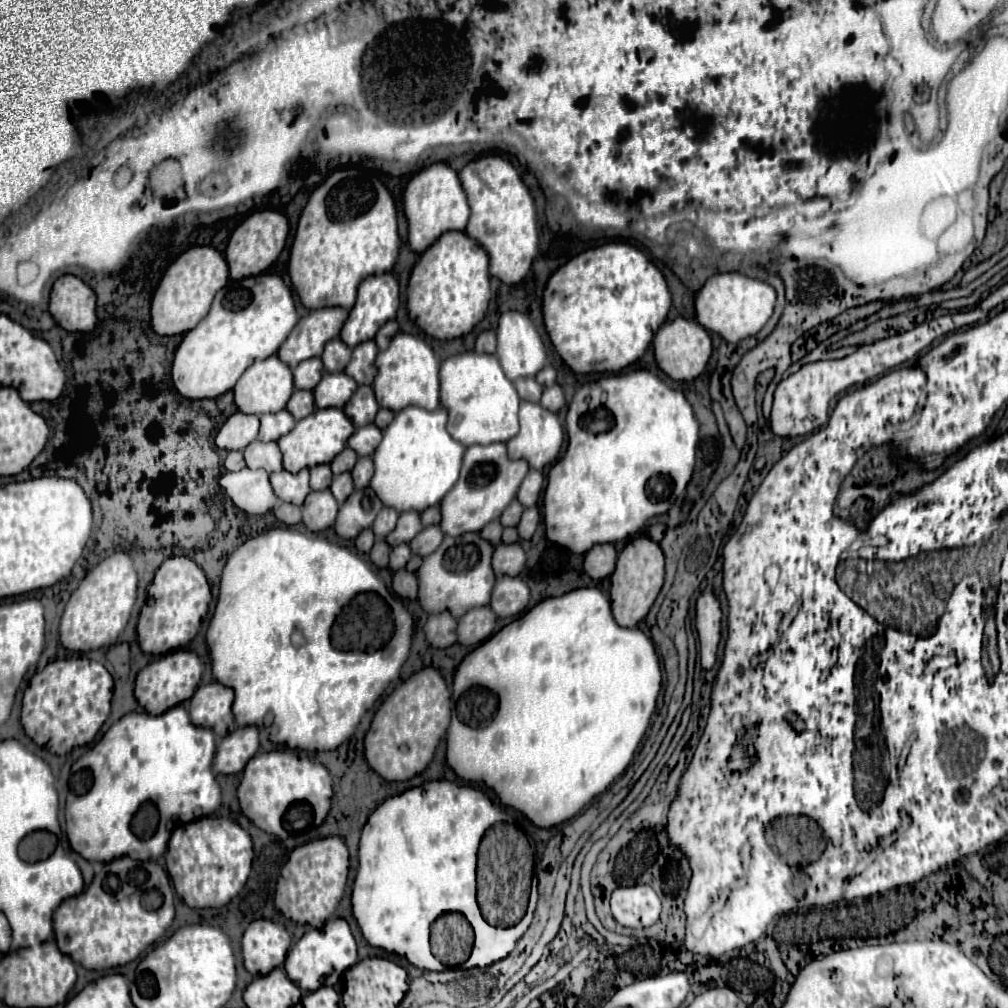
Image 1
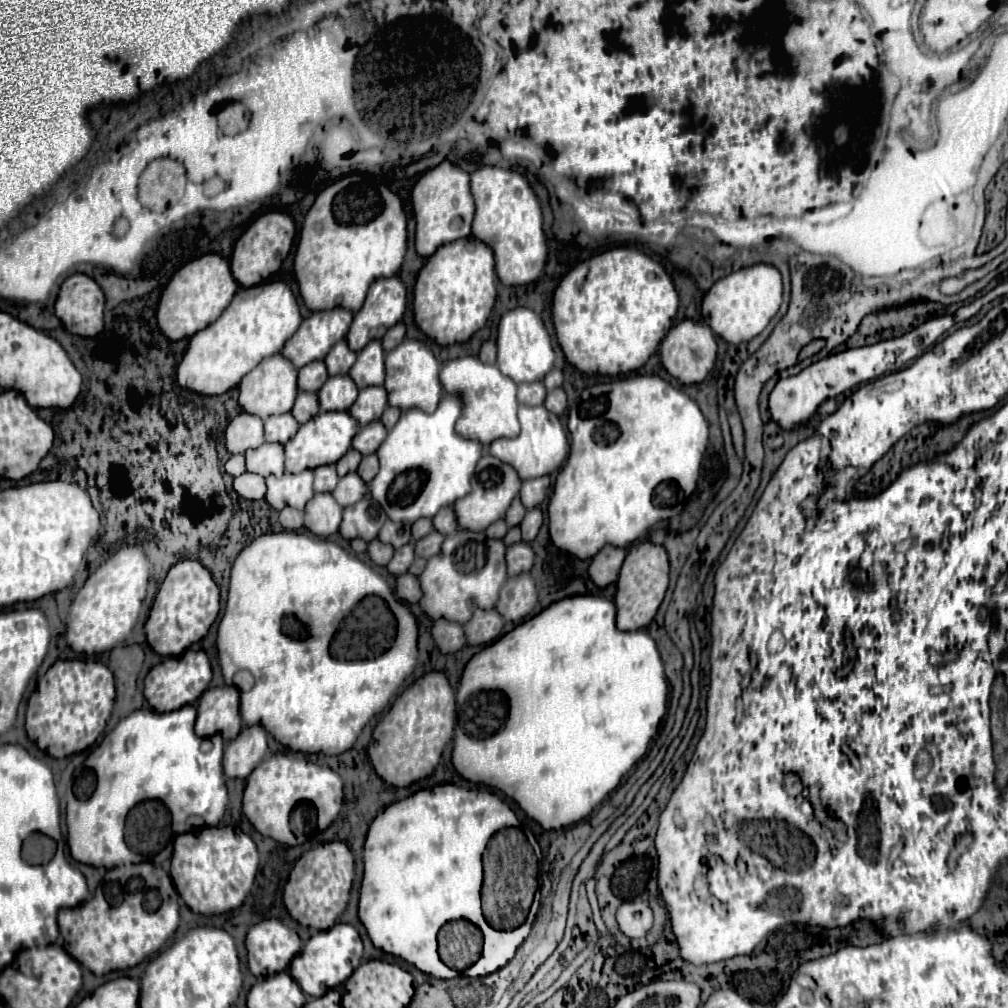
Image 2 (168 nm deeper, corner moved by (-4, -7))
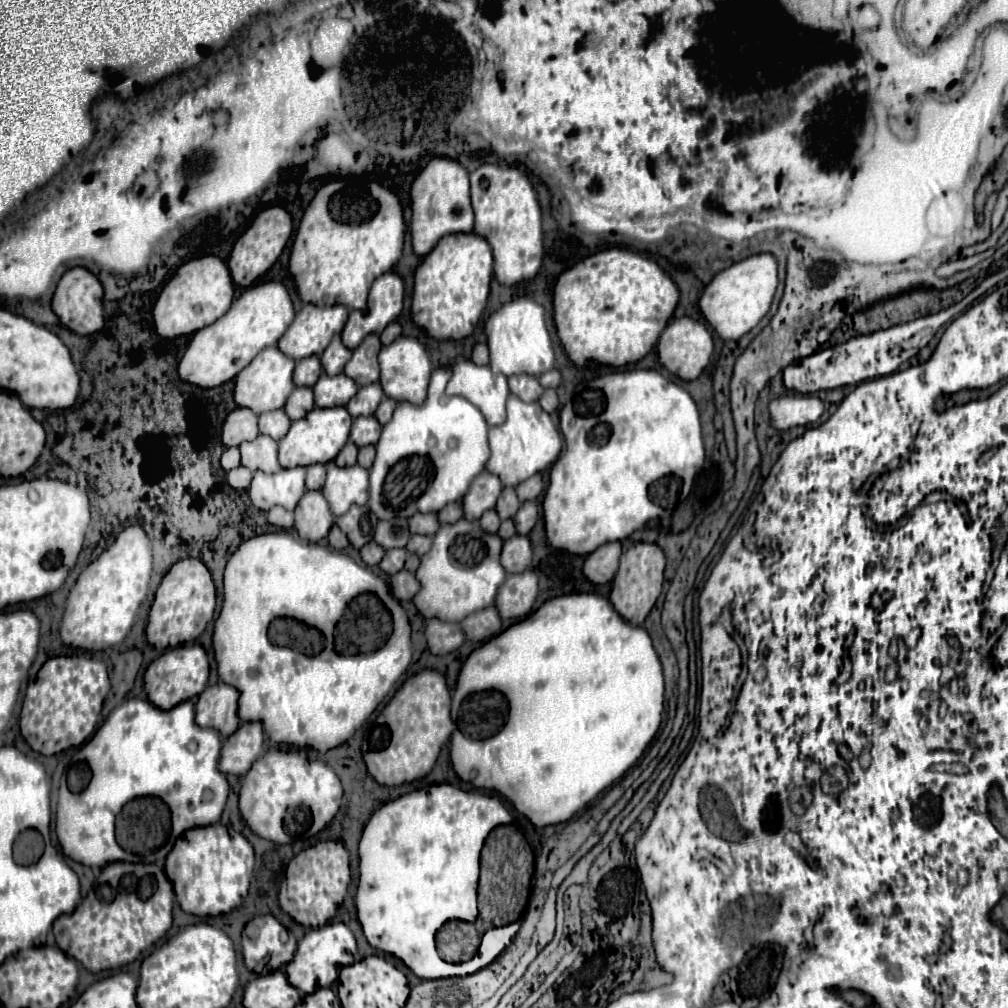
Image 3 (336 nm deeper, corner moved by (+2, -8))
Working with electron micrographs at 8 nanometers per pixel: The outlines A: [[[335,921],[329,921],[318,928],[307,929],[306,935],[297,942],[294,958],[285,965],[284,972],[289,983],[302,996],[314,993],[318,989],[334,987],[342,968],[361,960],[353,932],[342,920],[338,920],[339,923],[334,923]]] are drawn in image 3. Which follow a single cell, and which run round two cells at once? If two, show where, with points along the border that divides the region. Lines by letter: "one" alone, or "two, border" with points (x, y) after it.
A: one

